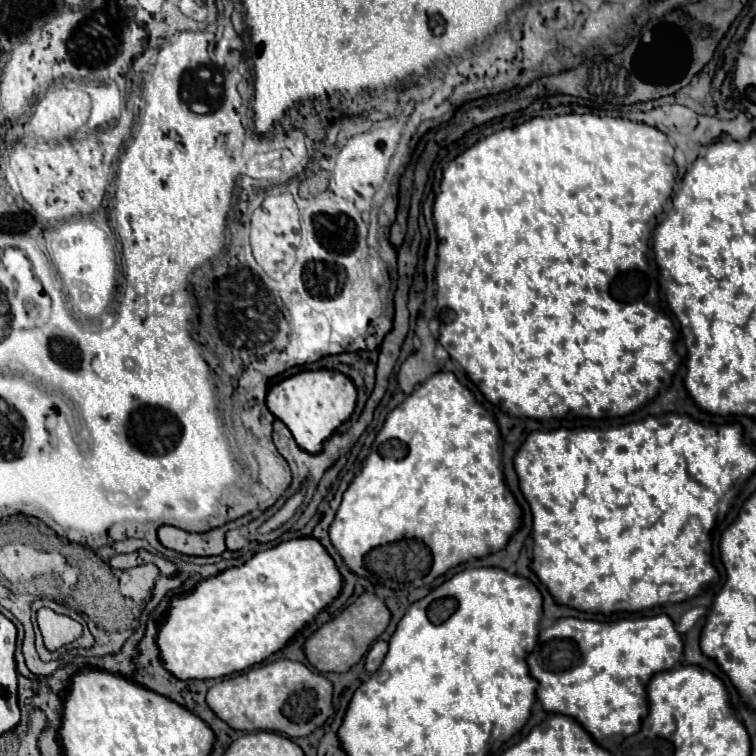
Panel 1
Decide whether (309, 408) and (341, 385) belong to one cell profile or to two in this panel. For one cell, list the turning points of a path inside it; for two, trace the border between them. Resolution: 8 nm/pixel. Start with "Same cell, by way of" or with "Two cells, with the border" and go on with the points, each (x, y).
Same cell, by way of (312, 400)

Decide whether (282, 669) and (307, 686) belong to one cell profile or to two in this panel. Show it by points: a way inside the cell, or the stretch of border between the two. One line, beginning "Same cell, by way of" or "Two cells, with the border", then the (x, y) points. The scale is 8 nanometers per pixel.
Same cell, by way of (299, 675)

